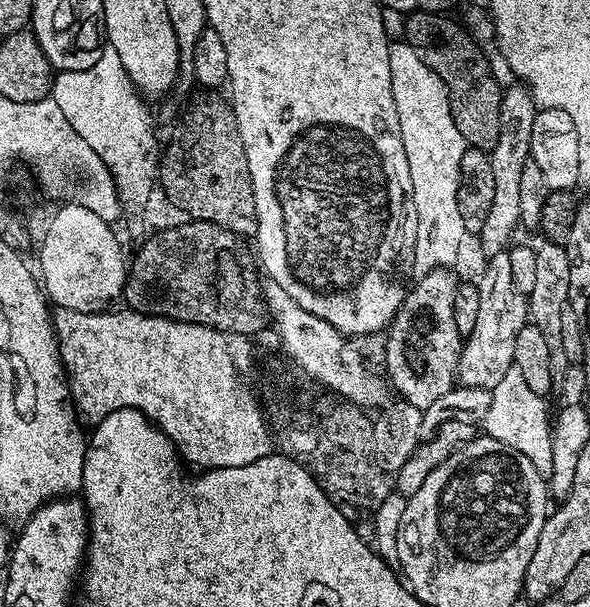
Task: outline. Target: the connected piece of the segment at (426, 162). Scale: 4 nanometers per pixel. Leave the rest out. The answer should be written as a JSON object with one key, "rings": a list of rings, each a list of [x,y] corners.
{"rings":[[[391,43],[389,77],[393,102],[397,104],[397,121],[401,121],[401,141],[405,141],[405,157],[409,157],[413,205],[417,209],[414,270],[426,273],[438,267],[454,268],[467,235],[465,221],[461,221],[457,209],[457,185],[461,157],[469,148],[466,143],[457,141],[451,104],[446,101],[435,103],[435,71],[421,61],[417,49],[413,49],[410,43]]]}

